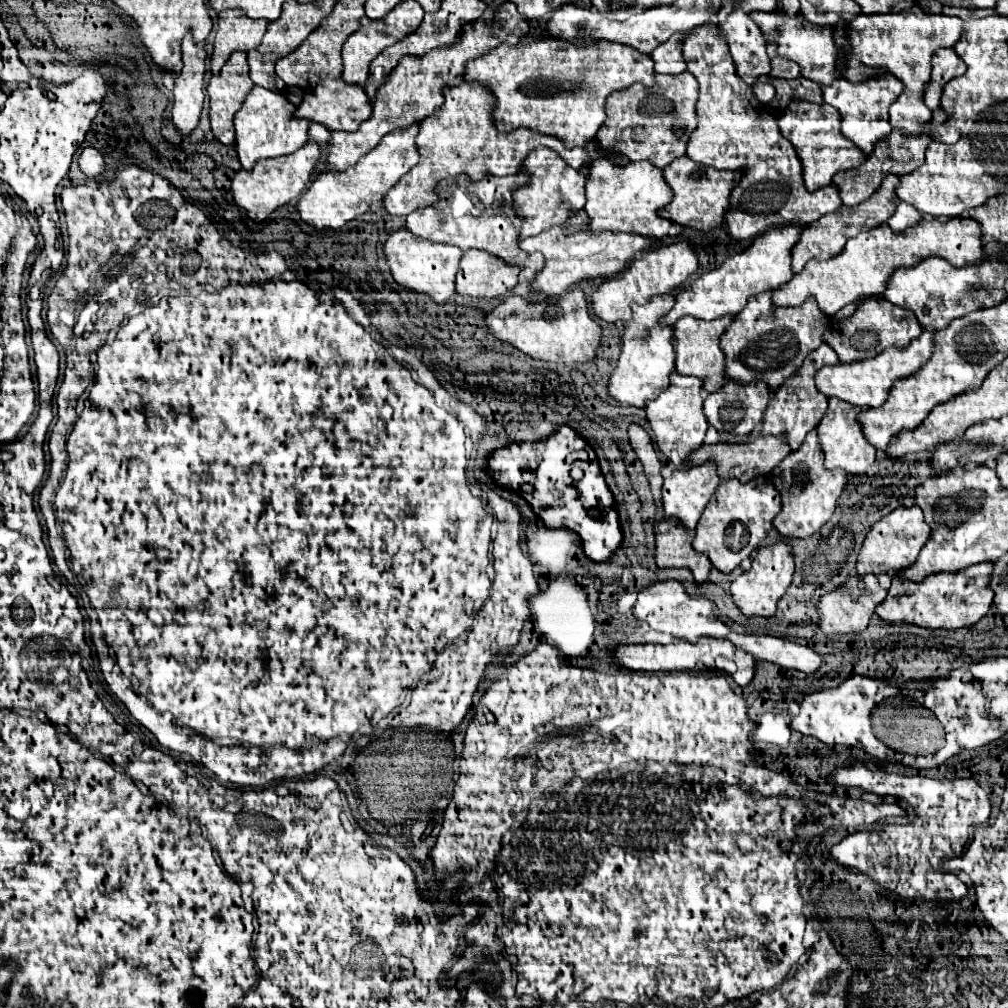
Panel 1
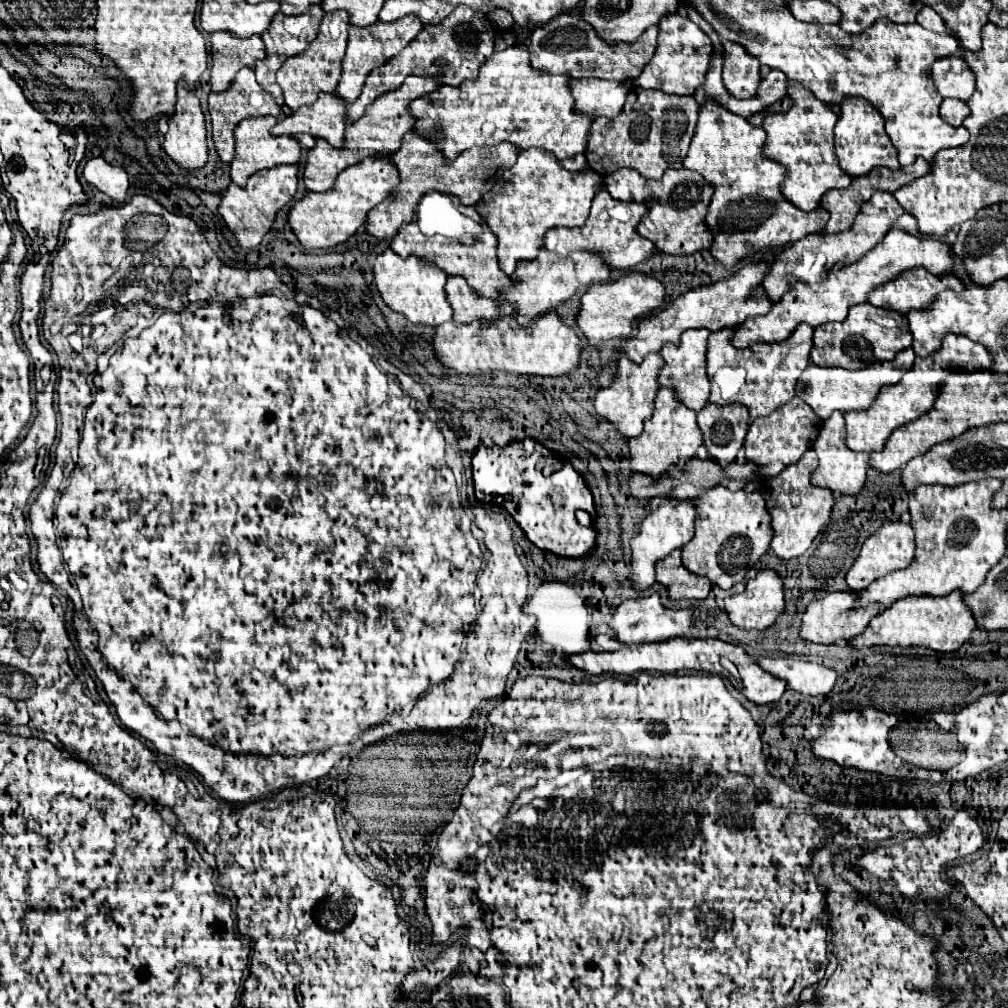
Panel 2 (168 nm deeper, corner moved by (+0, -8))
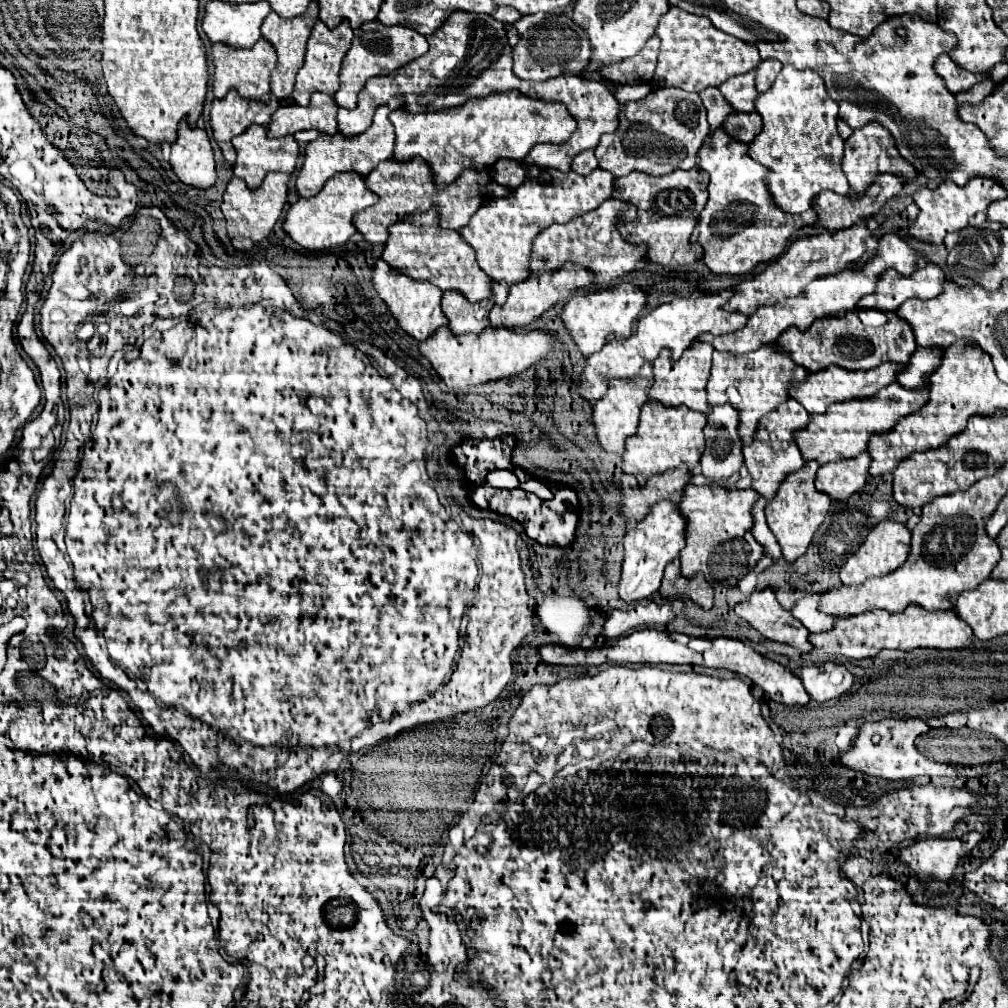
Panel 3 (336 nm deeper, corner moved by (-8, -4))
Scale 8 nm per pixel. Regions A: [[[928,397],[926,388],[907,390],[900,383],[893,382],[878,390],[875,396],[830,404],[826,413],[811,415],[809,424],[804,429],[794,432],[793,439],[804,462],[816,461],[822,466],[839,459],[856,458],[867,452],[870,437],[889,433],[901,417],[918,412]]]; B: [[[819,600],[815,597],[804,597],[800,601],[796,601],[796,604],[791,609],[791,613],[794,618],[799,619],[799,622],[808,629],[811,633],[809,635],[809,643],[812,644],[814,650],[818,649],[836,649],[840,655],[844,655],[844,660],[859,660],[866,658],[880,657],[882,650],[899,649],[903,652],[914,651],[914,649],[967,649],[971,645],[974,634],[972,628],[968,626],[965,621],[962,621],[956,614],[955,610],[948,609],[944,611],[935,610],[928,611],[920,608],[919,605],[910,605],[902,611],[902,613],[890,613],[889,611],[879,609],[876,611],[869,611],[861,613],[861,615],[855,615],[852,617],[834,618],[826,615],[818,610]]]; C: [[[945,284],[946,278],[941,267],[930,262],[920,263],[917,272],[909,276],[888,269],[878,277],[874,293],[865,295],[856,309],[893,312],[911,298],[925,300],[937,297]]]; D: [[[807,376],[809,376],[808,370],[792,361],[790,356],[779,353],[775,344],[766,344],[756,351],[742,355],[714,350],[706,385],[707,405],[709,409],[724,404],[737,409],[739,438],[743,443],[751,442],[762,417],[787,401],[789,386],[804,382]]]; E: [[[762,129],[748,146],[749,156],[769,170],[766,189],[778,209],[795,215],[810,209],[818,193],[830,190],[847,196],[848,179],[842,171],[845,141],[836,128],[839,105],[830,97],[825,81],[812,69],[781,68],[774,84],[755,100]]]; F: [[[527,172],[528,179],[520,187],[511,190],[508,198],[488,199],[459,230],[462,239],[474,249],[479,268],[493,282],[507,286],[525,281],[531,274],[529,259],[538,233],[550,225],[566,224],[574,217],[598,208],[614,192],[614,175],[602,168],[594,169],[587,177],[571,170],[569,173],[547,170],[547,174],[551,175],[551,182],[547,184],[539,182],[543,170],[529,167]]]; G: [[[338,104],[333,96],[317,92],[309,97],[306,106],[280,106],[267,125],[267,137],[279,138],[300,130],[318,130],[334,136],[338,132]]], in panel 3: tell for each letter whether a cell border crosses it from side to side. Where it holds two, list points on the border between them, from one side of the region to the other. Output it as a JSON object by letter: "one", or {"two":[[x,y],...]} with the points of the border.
{"A":"one","B":{"two":[[835,618],[831,628],[811,634]]},"C":"one","D":"one","E":"one","F":"one","G":"one"}

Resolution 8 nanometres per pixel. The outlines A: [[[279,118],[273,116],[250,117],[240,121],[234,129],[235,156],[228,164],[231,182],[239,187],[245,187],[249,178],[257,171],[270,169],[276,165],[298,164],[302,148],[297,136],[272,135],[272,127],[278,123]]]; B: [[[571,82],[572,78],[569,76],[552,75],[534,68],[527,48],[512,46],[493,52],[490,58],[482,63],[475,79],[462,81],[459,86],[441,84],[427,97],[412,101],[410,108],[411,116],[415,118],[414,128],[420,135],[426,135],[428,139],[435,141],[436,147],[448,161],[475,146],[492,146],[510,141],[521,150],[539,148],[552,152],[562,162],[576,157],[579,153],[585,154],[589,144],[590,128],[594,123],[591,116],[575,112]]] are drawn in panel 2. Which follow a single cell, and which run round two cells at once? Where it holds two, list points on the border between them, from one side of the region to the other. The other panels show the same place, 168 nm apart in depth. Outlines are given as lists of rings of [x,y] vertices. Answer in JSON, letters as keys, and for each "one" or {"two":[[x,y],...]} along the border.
{"A":"one","B":"one"}

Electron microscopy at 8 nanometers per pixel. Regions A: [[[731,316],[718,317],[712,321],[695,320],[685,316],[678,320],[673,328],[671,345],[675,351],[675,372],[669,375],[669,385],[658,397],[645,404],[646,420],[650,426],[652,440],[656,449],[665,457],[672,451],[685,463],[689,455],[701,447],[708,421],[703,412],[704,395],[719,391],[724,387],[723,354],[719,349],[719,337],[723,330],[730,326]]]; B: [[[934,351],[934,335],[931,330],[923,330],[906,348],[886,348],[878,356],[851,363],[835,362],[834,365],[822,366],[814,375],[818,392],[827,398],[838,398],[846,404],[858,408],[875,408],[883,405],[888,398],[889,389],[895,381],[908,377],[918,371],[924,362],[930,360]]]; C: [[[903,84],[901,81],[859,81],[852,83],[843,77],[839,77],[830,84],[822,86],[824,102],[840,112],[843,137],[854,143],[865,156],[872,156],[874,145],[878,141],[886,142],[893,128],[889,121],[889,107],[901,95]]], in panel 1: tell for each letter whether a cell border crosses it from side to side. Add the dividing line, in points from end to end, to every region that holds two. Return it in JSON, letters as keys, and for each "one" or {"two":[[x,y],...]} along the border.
{"A":{"two":[[675,372],[697,377],[701,381],[701,389],[704,394]]},"B":"one","C":"one"}

